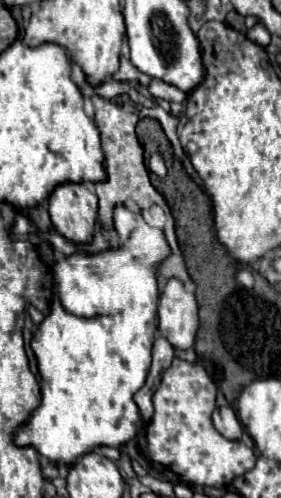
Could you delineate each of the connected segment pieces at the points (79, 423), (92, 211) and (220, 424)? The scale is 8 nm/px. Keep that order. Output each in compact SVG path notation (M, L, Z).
M118 204L114 208L114 230L122 240L120 246L108 248L98 254L72 254L60 258L54 264L54 280L58 286L60 301L54 298L50 312L40 322L30 344L36 354L40 372L42 404L34 410L28 424L20 428L16 444L32 446L56 464L74 464L76 458L102 444L118 448L124 442L132 440L136 436L136 430L144 422L134 402L134 394L142 388L150 364L150 350L156 330L156 308L160 300L158 268L172 254L172 250L166 242L164 232L150 226L142 218L142 212L134 212L128 206Z
M86 182L58 184L48 196L54 230L74 242L90 242L98 212L98 198Z
M220 406L220 408L216 408L214 414L212 414L212 422L214 422L214 428L224 438L230 438L230 440L238 440L242 436L242 432L244 432L236 412L232 410L232 406Z

